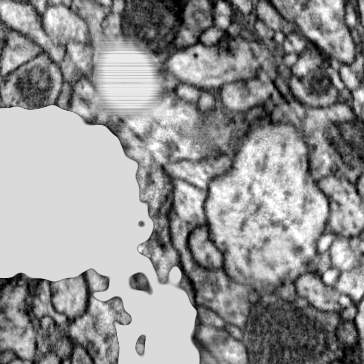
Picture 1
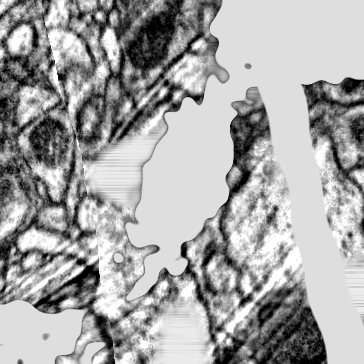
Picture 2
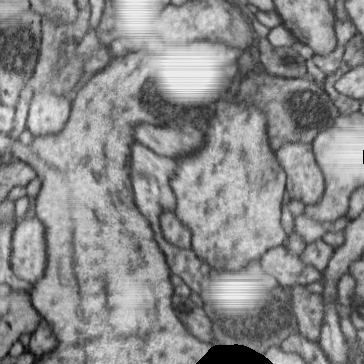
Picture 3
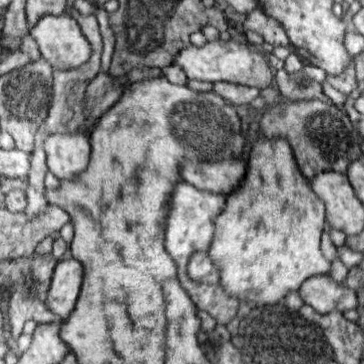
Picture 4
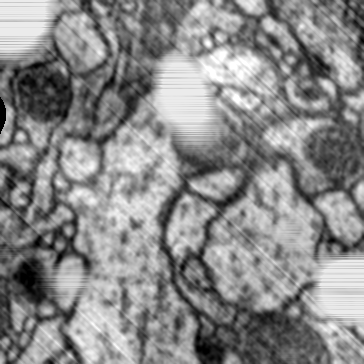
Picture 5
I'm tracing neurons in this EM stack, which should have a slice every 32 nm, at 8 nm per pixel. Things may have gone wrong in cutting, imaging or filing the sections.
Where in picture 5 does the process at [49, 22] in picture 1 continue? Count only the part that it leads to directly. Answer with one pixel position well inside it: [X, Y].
[79, 41]

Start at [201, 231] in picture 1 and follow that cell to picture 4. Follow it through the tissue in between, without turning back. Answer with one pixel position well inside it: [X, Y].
[202, 271]

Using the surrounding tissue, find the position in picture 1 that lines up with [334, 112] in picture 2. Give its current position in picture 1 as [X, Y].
[305, 115]

